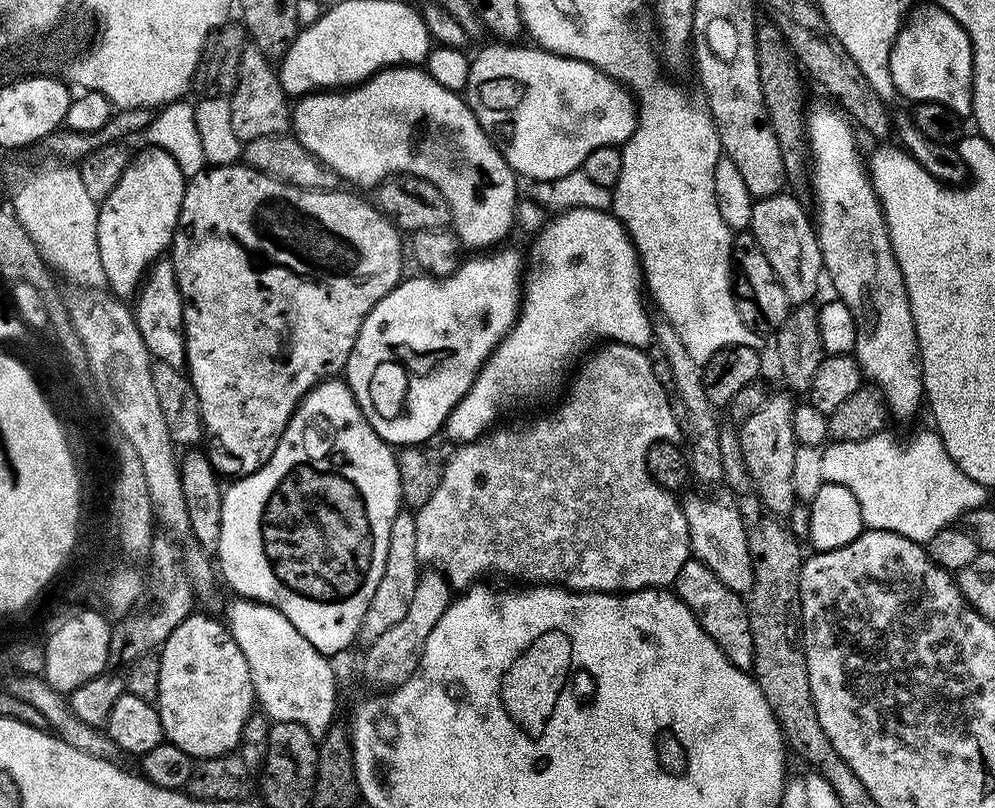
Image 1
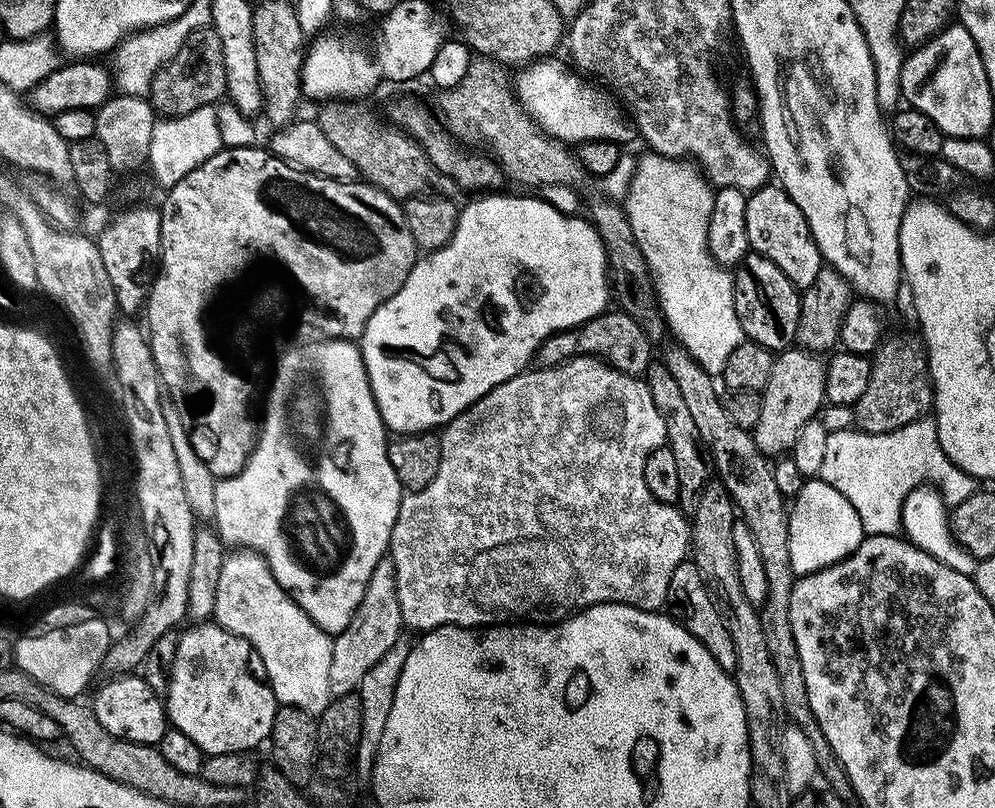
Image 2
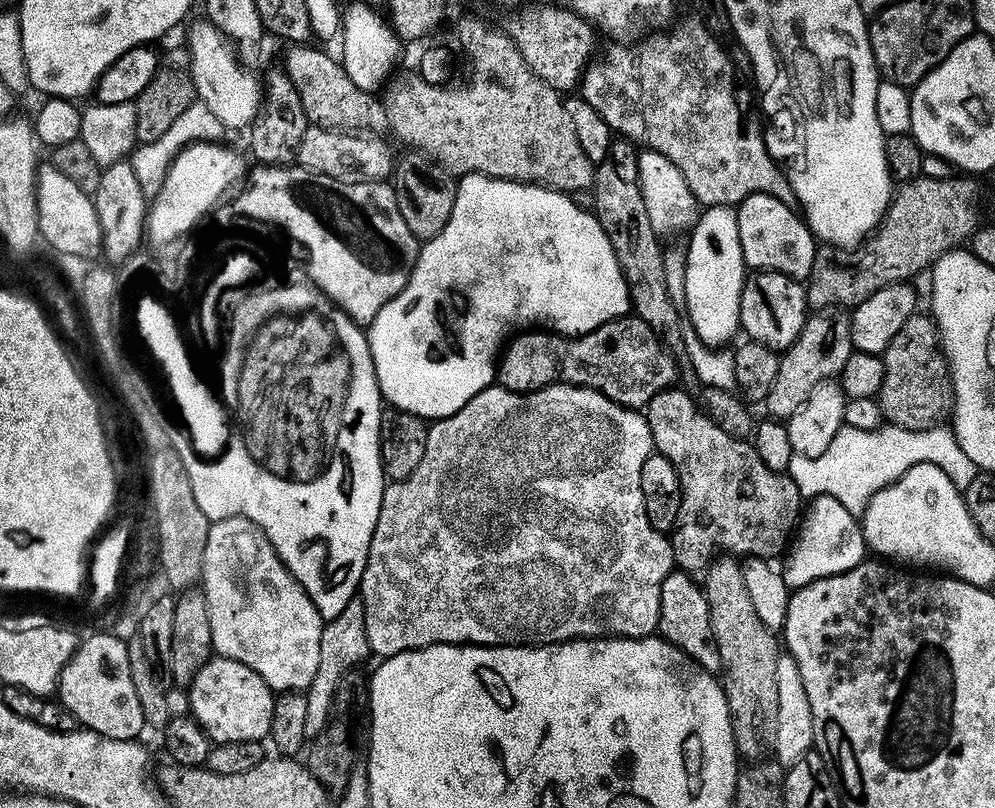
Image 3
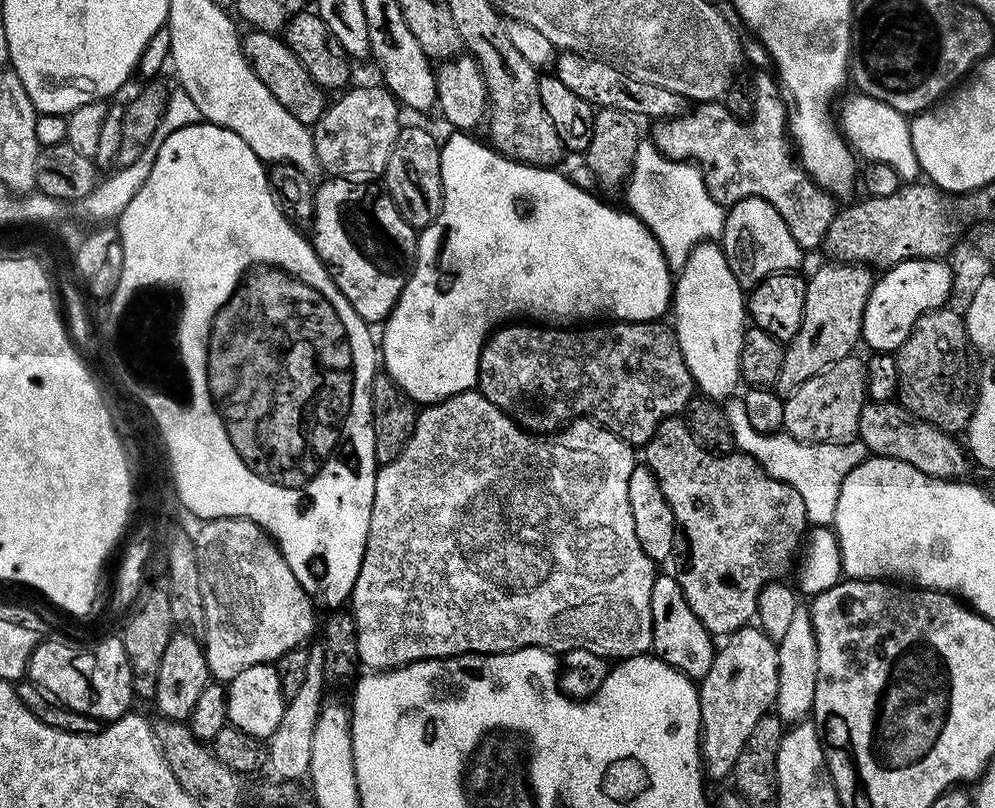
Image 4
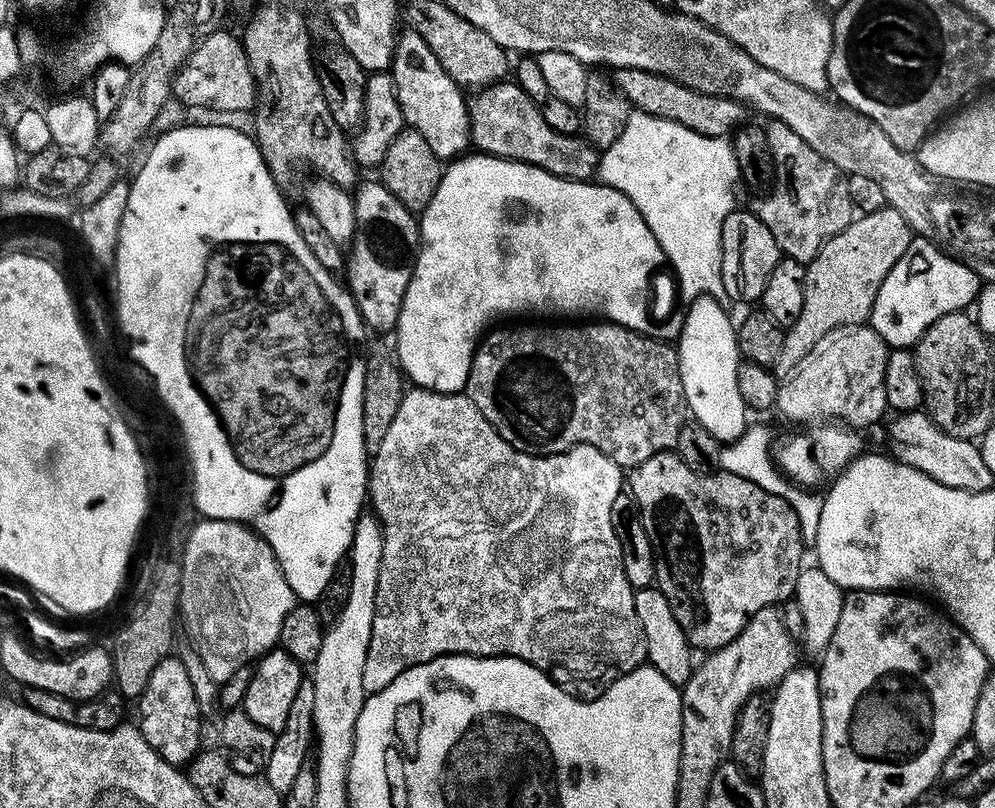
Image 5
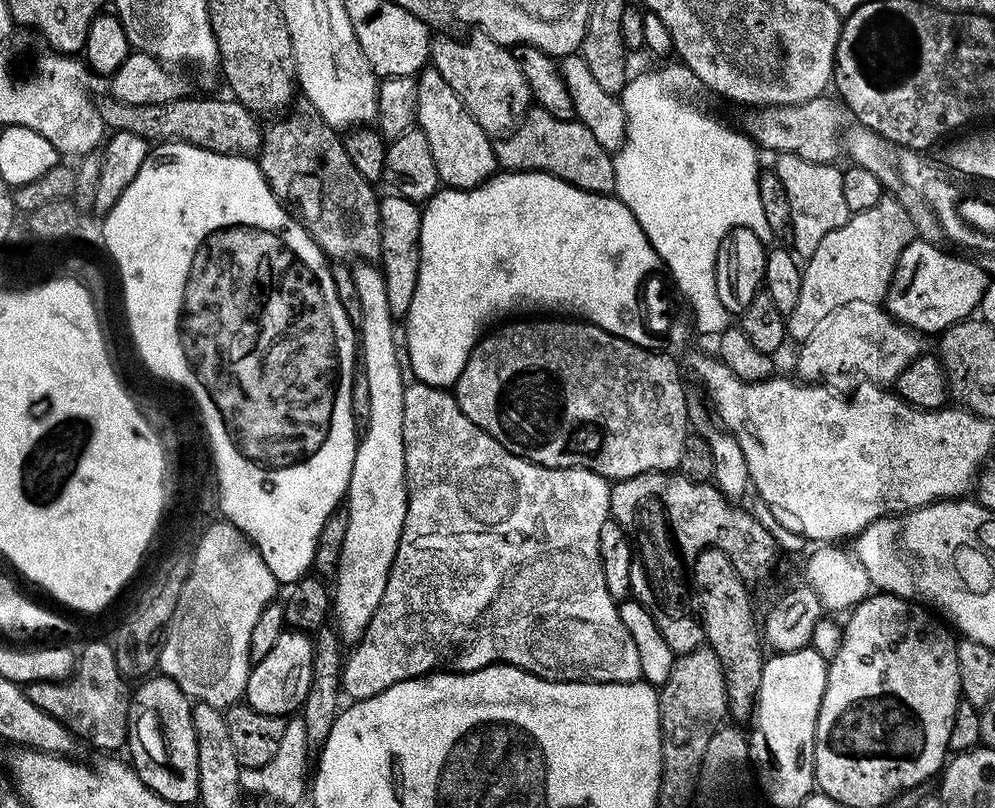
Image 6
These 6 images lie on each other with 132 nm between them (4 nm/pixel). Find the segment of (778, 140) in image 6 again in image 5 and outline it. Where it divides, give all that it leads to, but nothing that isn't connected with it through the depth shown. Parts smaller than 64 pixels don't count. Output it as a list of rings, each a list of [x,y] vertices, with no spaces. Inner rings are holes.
[[[617,68],[614,72],[614,83],[637,112],[645,112],[654,118],[662,118],[670,122],[678,122],[686,126],[686,130],[694,130],[694,134],[703,136],[727,137],[733,130],[745,123],[745,105],[738,100],[725,96],[702,94],[690,86],[682,86],[665,76],[650,74],[646,70],[633,68]]]

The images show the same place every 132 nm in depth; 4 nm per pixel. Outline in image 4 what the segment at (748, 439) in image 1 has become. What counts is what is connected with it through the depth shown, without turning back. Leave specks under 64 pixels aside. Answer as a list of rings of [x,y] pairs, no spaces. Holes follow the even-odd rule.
[[[824,262],[820,269],[806,283],[806,310],[802,314],[802,326],[798,334],[787,341],[782,362],[782,374],[774,391],[786,398],[802,382],[824,372],[834,362],[853,355],[856,343],[861,343],[862,314],[866,310],[868,295],[874,283],[874,276],[865,265],[843,262]],[[872,275],[872,276],[871,276]]]

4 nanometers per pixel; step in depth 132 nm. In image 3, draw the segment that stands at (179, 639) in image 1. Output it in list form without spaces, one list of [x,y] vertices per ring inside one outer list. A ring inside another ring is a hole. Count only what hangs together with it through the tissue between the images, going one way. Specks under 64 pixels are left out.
[[[215,654],[209,656],[198,674],[194,674],[186,692],[187,711],[204,727],[209,740],[215,743],[263,741],[272,731],[274,693],[257,672],[242,662]]]

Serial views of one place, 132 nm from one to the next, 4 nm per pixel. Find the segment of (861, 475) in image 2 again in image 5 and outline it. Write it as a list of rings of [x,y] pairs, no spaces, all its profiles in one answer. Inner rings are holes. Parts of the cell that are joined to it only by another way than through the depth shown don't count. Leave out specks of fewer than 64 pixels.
[[[756,424],[753,428],[752,425],[745,427],[744,432],[738,439],[725,443],[721,447],[719,471],[738,474],[738,478],[746,478],[750,482],[754,482],[754,486],[762,486],[762,490],[766,490],[775,496],[786,498],[792,503],[792,508],[798,514],[798,522],[800,523],[804,541],[815,541],[818,534],[818,518],[822,514],[821,497],[819,495],[811,496],[808,493],[811,491],[805,490],[800,486],[793,486],[785,479],[779,467],[774,463],[773,448],[772,432],[766,425]],[[791,486],[796,488],[791,488]]]

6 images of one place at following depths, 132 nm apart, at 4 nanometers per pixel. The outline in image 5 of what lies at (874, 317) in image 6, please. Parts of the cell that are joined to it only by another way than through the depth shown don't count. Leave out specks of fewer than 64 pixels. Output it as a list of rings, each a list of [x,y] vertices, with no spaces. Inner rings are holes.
[[[849,326],[820,341],[820,347],[779,381],[775,411],[800,426],[821,422],[839,422],[853,430],[865,430],[876,424],[889,411],[886,402],[886,360],[889,346],[871,326]]]

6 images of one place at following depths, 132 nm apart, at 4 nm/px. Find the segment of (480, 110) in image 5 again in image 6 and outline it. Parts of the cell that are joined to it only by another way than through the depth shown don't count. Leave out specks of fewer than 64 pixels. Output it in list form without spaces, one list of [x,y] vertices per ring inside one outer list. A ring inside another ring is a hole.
[[[536,106],[528,115],[495,141],[496,163],[510,172],[548,172],[587,192],[607,196],[616,191],[616,161],[613,153],[590,134],[585,124],[573,118],[559,120],[545,108]]]

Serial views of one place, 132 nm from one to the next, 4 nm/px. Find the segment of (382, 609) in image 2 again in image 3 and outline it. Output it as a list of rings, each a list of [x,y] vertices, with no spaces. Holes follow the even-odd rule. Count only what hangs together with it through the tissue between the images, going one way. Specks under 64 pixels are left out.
[[[353,598],[346,606],[346,610],[342,610],[342,614],[327,621],[322,630],[322,650],[318,650],[318,674],[314,674],[314,682],[305,693],[307,698],[306,732],[310,738],[315,738],[328,723],[337,693],[345,683],[344,675],[355,664],[362,663],[367,656],[370,656],[370,649],[366,638],[364,604],[358,598]]]

